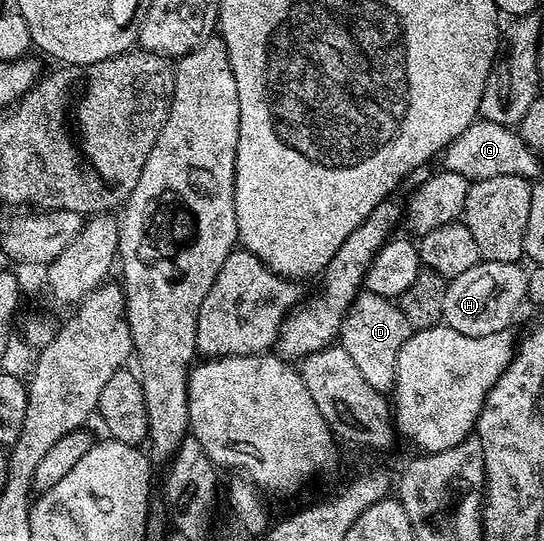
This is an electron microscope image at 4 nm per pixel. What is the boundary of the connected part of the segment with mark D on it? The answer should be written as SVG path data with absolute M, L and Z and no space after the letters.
M362 290L343 317L339 345L347 349L347 353L355 360L359 373L363 373L364 379L370 383L371 389L389 393L397 383L399 349L403 349L410 334L411 328L407 317L403 317L400 302Z

